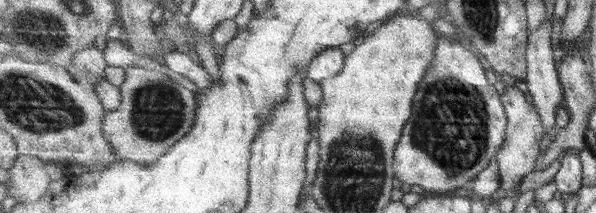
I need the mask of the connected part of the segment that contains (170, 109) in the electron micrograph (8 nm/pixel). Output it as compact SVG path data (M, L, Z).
M128 67L120 90L122 106L118 110L108 110L102 127L119 157L149 166L192 130L198 109L197 93L179 85L164 72Z

